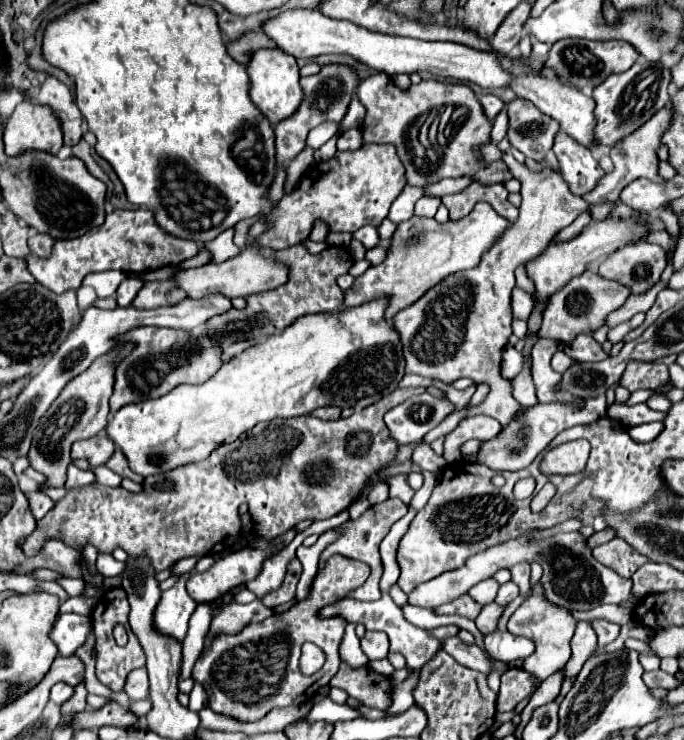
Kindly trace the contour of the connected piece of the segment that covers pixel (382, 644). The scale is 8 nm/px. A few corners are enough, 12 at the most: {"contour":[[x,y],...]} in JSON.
{"contour":[[365,632],[361,648],[369,660],[385,658],[385,632]]}

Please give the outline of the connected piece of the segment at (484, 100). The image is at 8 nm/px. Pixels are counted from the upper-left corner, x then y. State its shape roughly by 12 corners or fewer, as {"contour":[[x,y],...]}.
{"contour":[[493,94],[481,96],[481,106],[489,118],[503,110],[505,102]]}

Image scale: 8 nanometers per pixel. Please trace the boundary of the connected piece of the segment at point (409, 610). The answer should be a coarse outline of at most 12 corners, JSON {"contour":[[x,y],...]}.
{"contour":[[406,604],[405,619],[415,626],[432,630],[457,625],[475,636],[484,651],[483,635],[475,622],[459,615],[439,615],[432,609]]}

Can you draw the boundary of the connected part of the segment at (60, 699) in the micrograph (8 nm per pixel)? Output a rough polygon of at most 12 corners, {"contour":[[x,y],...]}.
{"contour":[[57,682],[51,688],[55,704],[67,702],[73,696],[73,686]]}

